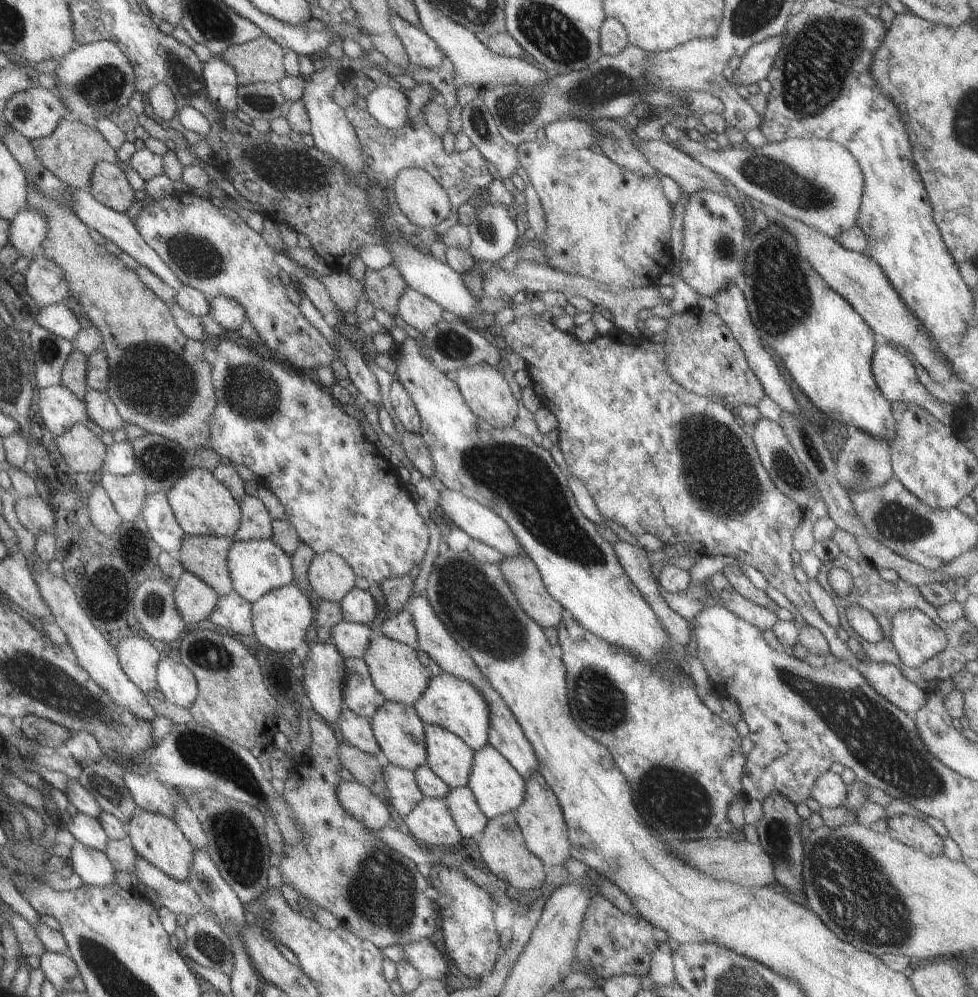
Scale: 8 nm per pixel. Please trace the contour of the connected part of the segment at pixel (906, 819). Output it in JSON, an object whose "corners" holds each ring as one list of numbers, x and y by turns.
{"corners":[[896,814,887,817,888,835,906,846,920,850,924,854,943,854,945,843,924,820,914,816]]}

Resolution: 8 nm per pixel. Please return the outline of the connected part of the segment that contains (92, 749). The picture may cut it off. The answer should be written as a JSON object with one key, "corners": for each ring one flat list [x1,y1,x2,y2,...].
{"corners":[[70,731,70,738,58,749,63,757,70,756,80,762,80,765,98,763,98,758,105,754,98,740,90,732]]}

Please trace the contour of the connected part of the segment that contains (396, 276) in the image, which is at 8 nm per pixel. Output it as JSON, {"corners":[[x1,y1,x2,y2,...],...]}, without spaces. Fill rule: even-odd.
{"corners":[[395,264,379,270,367,268,362,285,366,298,375,308,386,310,392,316,396,315,396,304,407,285,404,278,401,278,400,272,396,270]]}

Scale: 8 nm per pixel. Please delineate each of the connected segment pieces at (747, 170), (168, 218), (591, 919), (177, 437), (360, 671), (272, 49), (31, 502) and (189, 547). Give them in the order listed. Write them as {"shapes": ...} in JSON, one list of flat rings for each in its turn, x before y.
{"shapes":[[[684,136,678,147,694,162,727,179,752,202,771,206,820,234,838,238,842,232,856,227,864,174,852,154,832,140,793,137,780,142,768,141,762,147,730,144,724,150,714,151,703,142,694,142]],[[178,193,144,204,134,228,183,285,200,290,209,300,228,296,244,306,246,319,266,348,281,361,311,373,318,366,330,366,337,352,328,340,302,316,299,306,288,300,280,282,274,248,246,224,234,210,217,208,209,199,193,193]],[[597,892,592,894,584,914,575,949,575,962,604,980,618,974,646,975,652,954,666,943,668,934,656,929,641,917,620,912]],[[32,184,28,186,27,198,27,208,38,210,48,218,48,234,42,242,40,253,62,268,70,295,80,302,88,320,102,332,102,347,106,351,110,366,106,392,120,417,125,423,138,425,144,428,146,433,174,440,188,450,207,446,208,416,216,408,216,396,210,380,210,361,205,359,206,346,202,341,188,338,178,328,169,307,142,284,134,270,127,268,124,262,111,254,105,246,96,244,90,236,90,230,70,208,48,200,44,194,36,192]],[[345,658,344,677,346,682,342,700,345,709,371,719,386,698,374,687,366,662,363,659]],[[266,35,230,46,217,57,234,68,239,85,256,82,278,82,286,76,286,48]],[[38,494,15,497,14,509,20,524,35,536,44,533,54,535,54,512]],[[185,535,177,556,180,564,200,580,204,580,218,597,233,592,228,573,228,550,234,544,228,536]]]}

